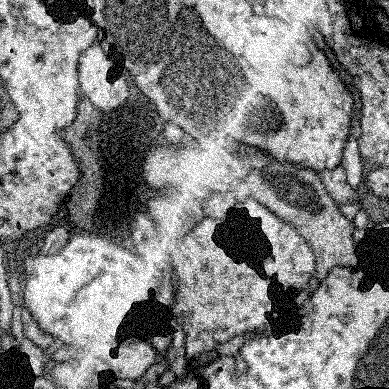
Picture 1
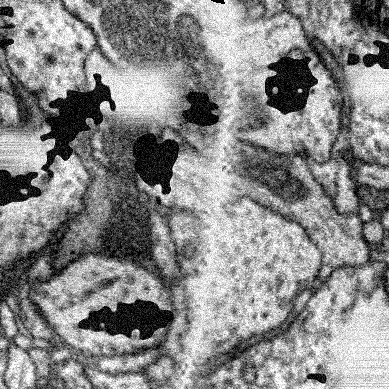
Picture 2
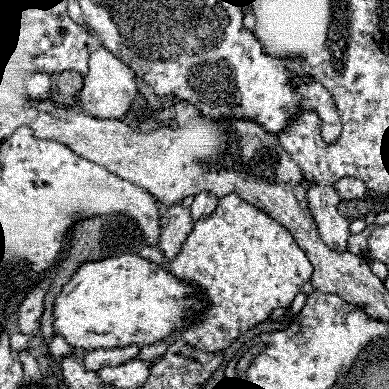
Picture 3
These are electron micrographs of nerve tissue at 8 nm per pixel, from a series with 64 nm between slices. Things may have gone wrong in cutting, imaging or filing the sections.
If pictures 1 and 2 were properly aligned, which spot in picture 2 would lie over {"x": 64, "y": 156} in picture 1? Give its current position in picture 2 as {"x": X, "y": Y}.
{"x": 75, "y": 164}

